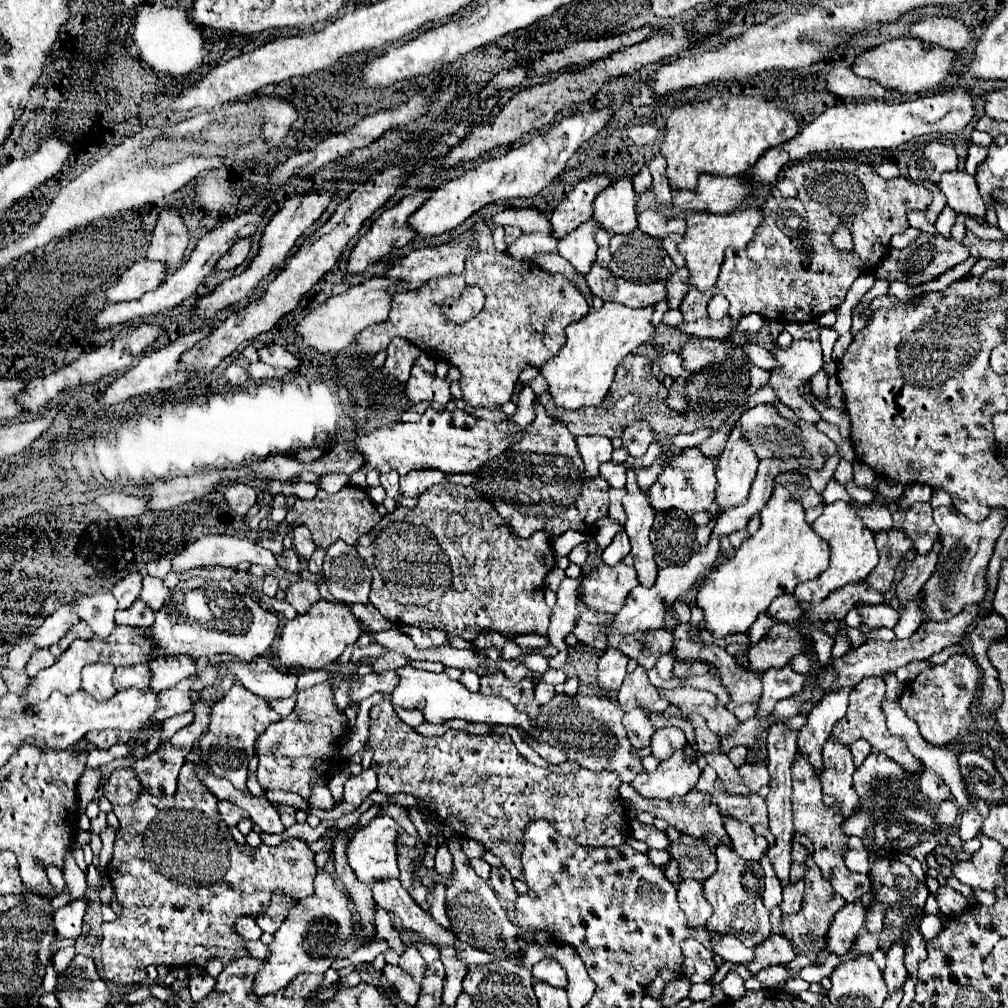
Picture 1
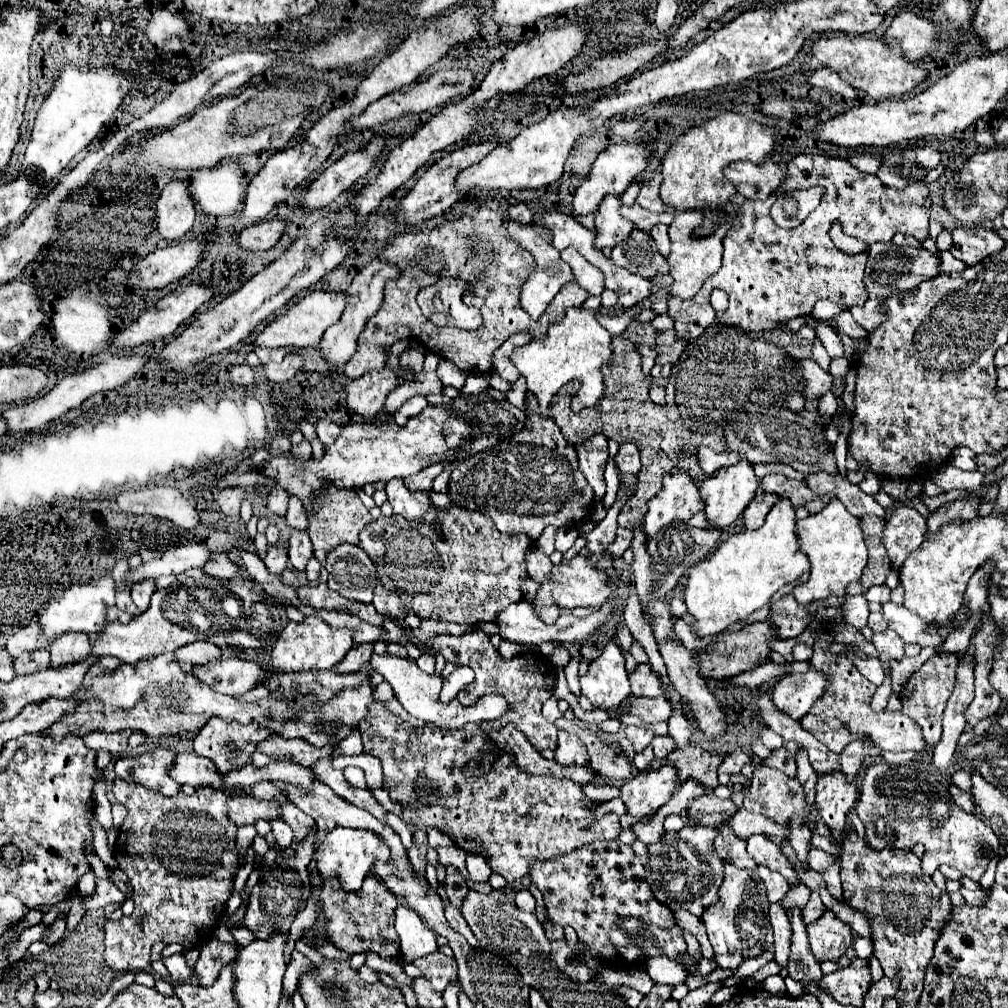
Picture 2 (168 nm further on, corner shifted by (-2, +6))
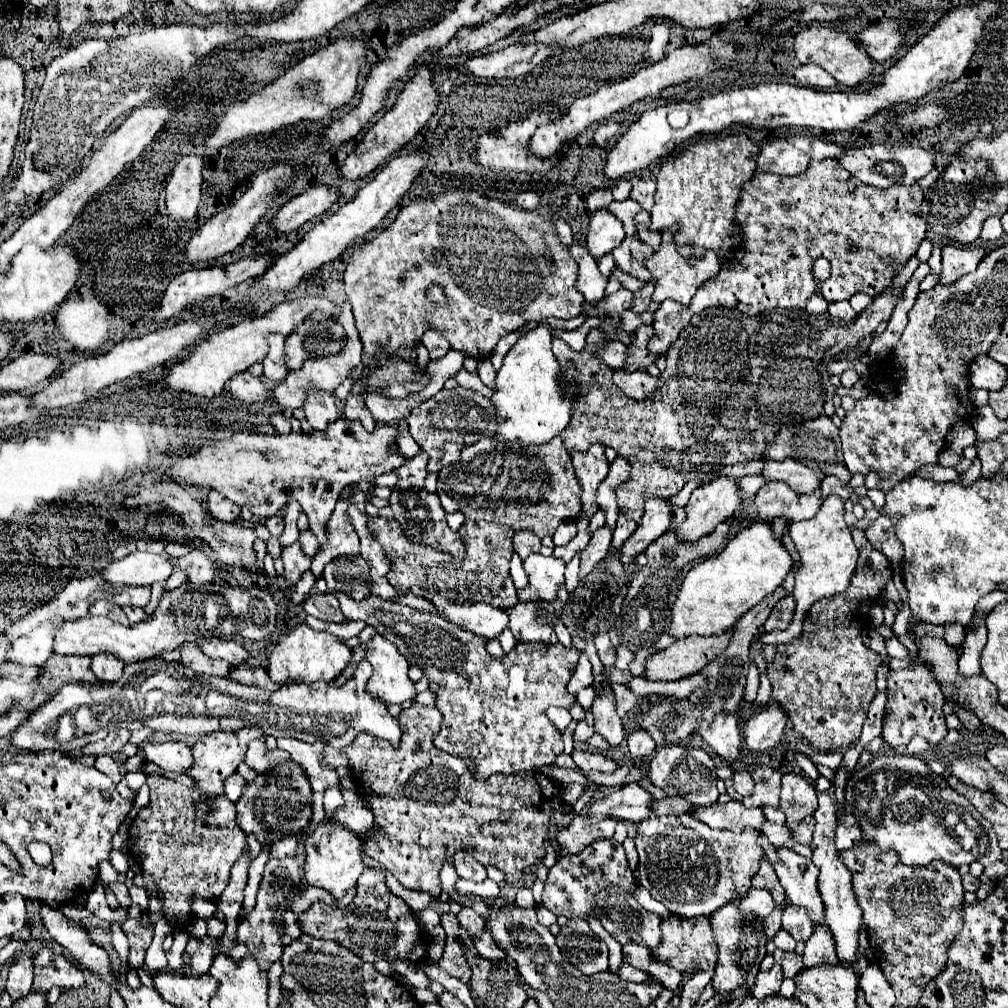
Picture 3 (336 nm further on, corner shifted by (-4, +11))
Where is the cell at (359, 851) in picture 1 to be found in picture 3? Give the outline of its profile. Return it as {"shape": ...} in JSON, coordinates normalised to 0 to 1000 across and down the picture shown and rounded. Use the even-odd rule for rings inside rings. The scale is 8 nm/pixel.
{"shape":[[[331,814],[315,816],[310,824],[306,824],[302,832],[302,842],[304,842],[302,872],[304,876],[325,884],[331,892],[339,892],[343,884],[351,880],[355,870],[359,868],[361,856],[357,850],[357,840],[359,840],[359,834],[355,832],[355,828],[341,822],[337,816],[331,816]]]}

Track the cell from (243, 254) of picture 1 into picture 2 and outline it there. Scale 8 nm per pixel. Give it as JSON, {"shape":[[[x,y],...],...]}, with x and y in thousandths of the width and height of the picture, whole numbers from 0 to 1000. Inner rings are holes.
{"shape":[[[278,218],[250,222],[238,230],[236,244],[240,248],[248,248],[248,250],[268,248],[276,240],[280,230],[282,230],[282,220],[278,220]]]}

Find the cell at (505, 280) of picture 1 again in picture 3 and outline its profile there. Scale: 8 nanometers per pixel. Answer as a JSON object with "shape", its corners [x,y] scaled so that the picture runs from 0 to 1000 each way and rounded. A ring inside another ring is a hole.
{"shape":[[[448,188],[448,189],[440,189],[433,195],[423,195],[423,197],[415,197],[415,199],[409,199],[407,203],[399,205],[393,219],[381,227],[375,235],[371,235],[369,239],[363,239],[355,251],[351,251],[345,259],[345,265],[341,269],[341,283],[343,283],[343,293],[345,293],[345,299],[347,303],[351,305],[351,314],[353,314],[353,324],[355,324],[355,330],[357,330],[357,336],[359,336],[359,342],[361,342],[361,350],[363,352],[373,352],[377,346],[381,346],[385,352],[393,354],[401,354],[403,358],[411,356],[413,354],[413,340],[417,338],[419,330],[427,324],[433,324],[435,328],[440,330],[440,334],[446,338],[448,346],[458,350],[458,352],[464,352],[464,354],[470,354],[470,356],[482,356],[486,354],[486,350],[490,348],[492,340],[496,334],[500,334],[502,330],[506,328],[512,328],[516,326],[518,322],[522,322],[524,318],[540,318],[544,314],[552,314],[552,316],[569,316],[577,311],[577,301],[579,301],[579,295],[575,295],[575,289],[571,289],[569,281],[571,281],[571,273],[573,273],[573,263],[571,259],[567,257],[563,245],[554,237],[552,233],[552,227],[548,223],[548,219],[542,219],[536,211],[532,209],[520,209],[512,203],[504,203],[504,201],[498,201],[498,199],[492,199],[492,197],[484,197],[472,189],[464,189],[464,188]],[[542,247],[556,247],[556,261],[544,261],[542,257]],[[425,283],[438,283],[438,287],[442,289],[442,295],[444,295],[444,301],[442,303],[437,303],[437,301],[431,301],[423,295],[423,289],[425,289]]]}

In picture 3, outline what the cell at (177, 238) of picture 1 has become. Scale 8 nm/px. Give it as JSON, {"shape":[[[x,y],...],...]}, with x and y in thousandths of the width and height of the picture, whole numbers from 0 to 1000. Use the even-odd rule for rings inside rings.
{"shape":[[[185,154],[171,168],[171,176],[165,184],[165,205],[171,217],[185,219],[194,213],[202,182],[200,166],[200,156]]]}

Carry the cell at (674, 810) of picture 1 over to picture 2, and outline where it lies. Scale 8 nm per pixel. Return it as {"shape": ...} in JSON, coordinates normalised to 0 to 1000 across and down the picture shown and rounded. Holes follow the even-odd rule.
{"shape":[[[716,817],[710,821],[710,833],[708,843],[716,851],[724,851],[732,861],[750,861],[750,855],[740,847],[740,835],[728,827],[728,823],[722,817]]]}

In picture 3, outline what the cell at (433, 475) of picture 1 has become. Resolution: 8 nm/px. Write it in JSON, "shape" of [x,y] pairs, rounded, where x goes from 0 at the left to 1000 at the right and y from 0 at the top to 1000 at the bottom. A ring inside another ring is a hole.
{"shape":[[[415,449],[415,451],[411,451],[411,453],[407,453],[407,455],[403,455],[401,457],[401,461],[399,463],[395,463],[391,469],[397,473],[397,475],[405,475],[411,483],[419,483],[421,485],[421,475],[423,475],[423,457],[425,453],[421,453],[421,449]]]}

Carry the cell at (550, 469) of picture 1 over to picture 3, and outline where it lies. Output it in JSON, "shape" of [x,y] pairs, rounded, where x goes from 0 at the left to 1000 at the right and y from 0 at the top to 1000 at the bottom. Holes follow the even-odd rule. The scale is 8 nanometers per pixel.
{"shape":[[[480,434],[472,438],[470,441],[462,443],[458,447],[458,453],[454,459],[440,463],[435,467],[435,485],[433,485],[438,503],[442,509],[456,507],[462,515],[482,515],[506,521],[510,527],[524,525],[532,529],[536,535],[542,531],[550,531],[550,525],[562,517],[562,515],[573,515],[575,513],[575,479],[571,477],[571,471],[567,469],[567,457],[562,449],[558,438],[550,434],[548,438],[532,443],[520,445],[518,441],[504,441],[500,438],[492,438],[486,434]]]}

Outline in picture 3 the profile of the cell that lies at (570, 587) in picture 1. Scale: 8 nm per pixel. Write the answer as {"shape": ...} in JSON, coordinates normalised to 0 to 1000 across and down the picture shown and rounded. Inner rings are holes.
{"shape":[[[512,598],[504,608],[504,622],[514,638],[544,638],[554,612],[538,598]]]}

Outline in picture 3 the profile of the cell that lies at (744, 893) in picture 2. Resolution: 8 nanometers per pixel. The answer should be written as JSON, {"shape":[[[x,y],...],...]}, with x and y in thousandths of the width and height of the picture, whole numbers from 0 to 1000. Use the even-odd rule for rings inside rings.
{"shape":[[[726,894],[726,898],[718,898],[718,902],[712,902],[706,910],[706,922],[710,926],[710,934],[714,939],[712,945],[712,957],[708,963],[708,973],[706,979],[710,983],[710,987],[722,991],[724,985],[732,979],[746,979],[750,973],[750,967],[754,963],[754,953],[760,949],[760,928],[756,926],[756,918],[752,918],[752,922],[744,920],[744,916],[734,910],[732,904],[732,894]]]}

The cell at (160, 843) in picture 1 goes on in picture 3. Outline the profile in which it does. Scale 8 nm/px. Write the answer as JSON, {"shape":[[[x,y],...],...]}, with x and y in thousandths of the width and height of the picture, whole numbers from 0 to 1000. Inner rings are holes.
{"shape":[[[157,767],[147,769],[147,779],[149,779],[149,799],[139,803],[139,807],[135,809],[127,824],[129,826],[127,842],[129,848],[135,852],[135,856],[139,856],[141,860],[141,868],[133,872],[133,878],[143,880],[147,884],[149,898],[155,902],[149,902],[147,908],[149,920],[141,920],[139,912],[125,912],[121,916],[121,924],[129,934],[127,957],[133,961],[139,961],[143,955],[145,941],[151,936],[153,928],[151,918],[157,912],[167,912],[167,916],[171,918],[188,916],[190,888],[214,894],[228,874],[230,858],[236,854],[236,850],[240,850],[240,846],[246,840],[242,824],[232,814],[234,801],[222,789],[210,795],[210,807],[206,807],[206,811],[198,814],[192,809],[192,797],[196,793],[194,785],[187,789],[187,783],[175,781],[171,775],[159,771]],[[155,882],[161,882],[163,886],[161,900],[155,890]]]}

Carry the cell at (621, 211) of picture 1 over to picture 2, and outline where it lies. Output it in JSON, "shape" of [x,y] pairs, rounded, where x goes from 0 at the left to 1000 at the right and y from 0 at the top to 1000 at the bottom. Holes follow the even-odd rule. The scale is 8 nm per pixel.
{"shape":[[[603,192],[591,208],[591,228],[593,228],[591,240],[593,240],[595,248],[601,244],[605,244],[605,246],[611,244],[629,226],[629,220],[625,220],[623,216],[617,214],[615,204],[617,204],[615,194]]]}

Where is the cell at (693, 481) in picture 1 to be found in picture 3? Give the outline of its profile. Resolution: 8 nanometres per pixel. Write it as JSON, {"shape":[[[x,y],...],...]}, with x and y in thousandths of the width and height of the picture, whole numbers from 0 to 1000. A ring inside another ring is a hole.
{"shape":[[[647,493],[641,497],[639,513],[633,521],[633,525],[625,531],[625,535],[615,543],[615,557],[619,561],[627,559],[635,549],[641,547],[641,543],[651,537],[657,529],[665,525],[667,519],[667,503],[663,495]]]}

